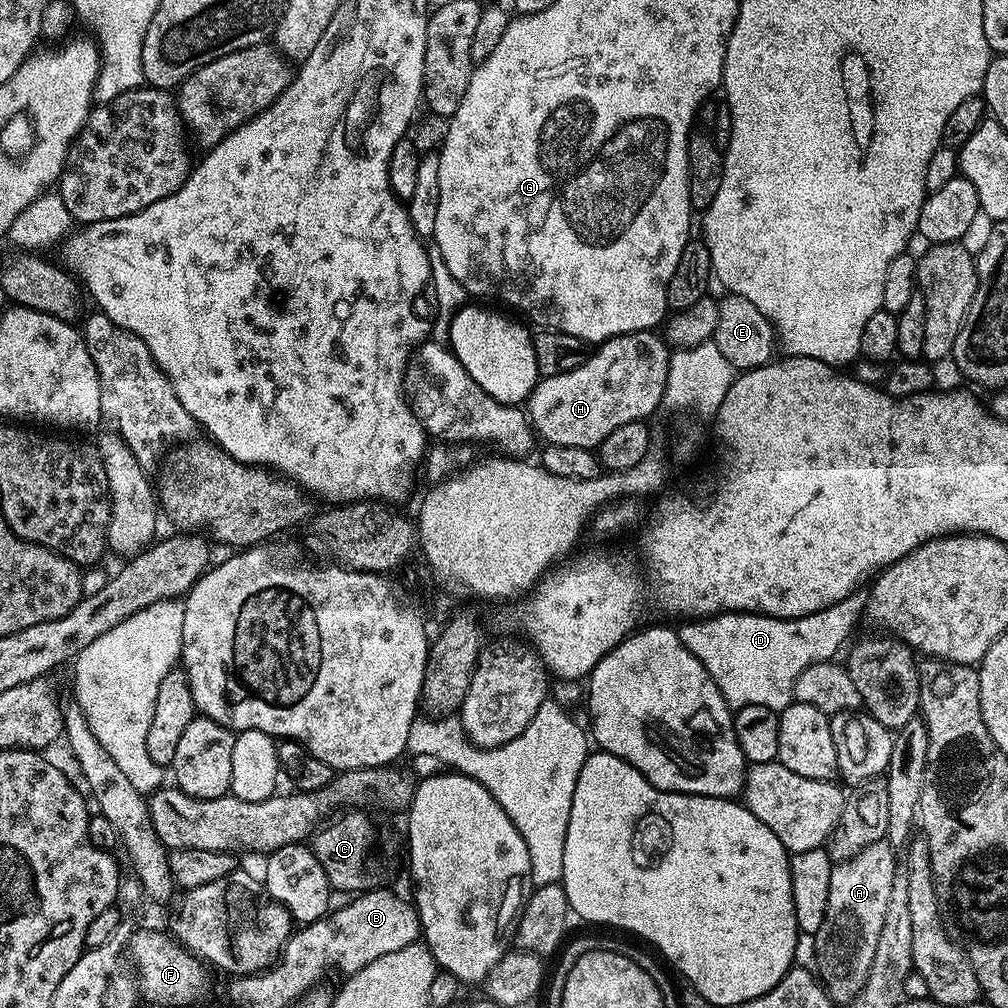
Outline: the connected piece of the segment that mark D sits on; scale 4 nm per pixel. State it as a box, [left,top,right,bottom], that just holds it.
[679,590,868,710]

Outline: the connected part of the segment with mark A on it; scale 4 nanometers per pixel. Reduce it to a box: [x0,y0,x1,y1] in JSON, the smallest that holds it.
[818,843,898,1006]

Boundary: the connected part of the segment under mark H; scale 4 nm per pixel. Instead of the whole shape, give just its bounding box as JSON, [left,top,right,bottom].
[526,331,669,449]

